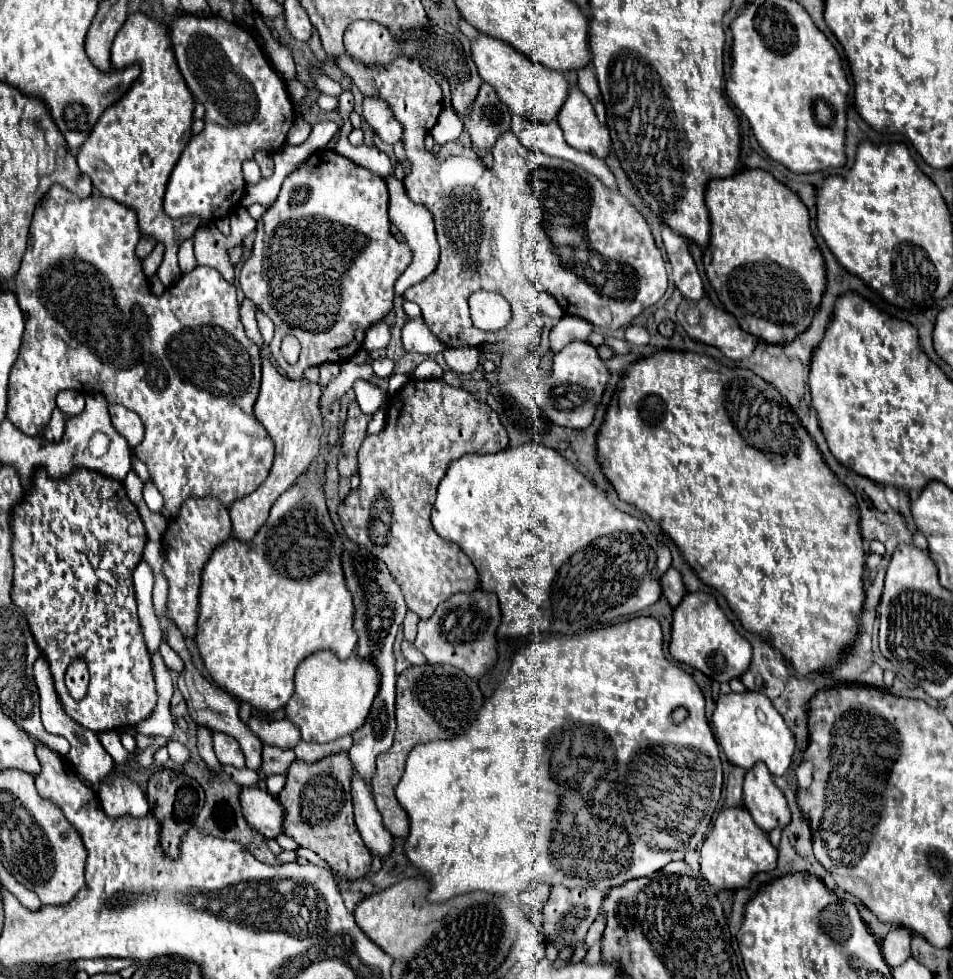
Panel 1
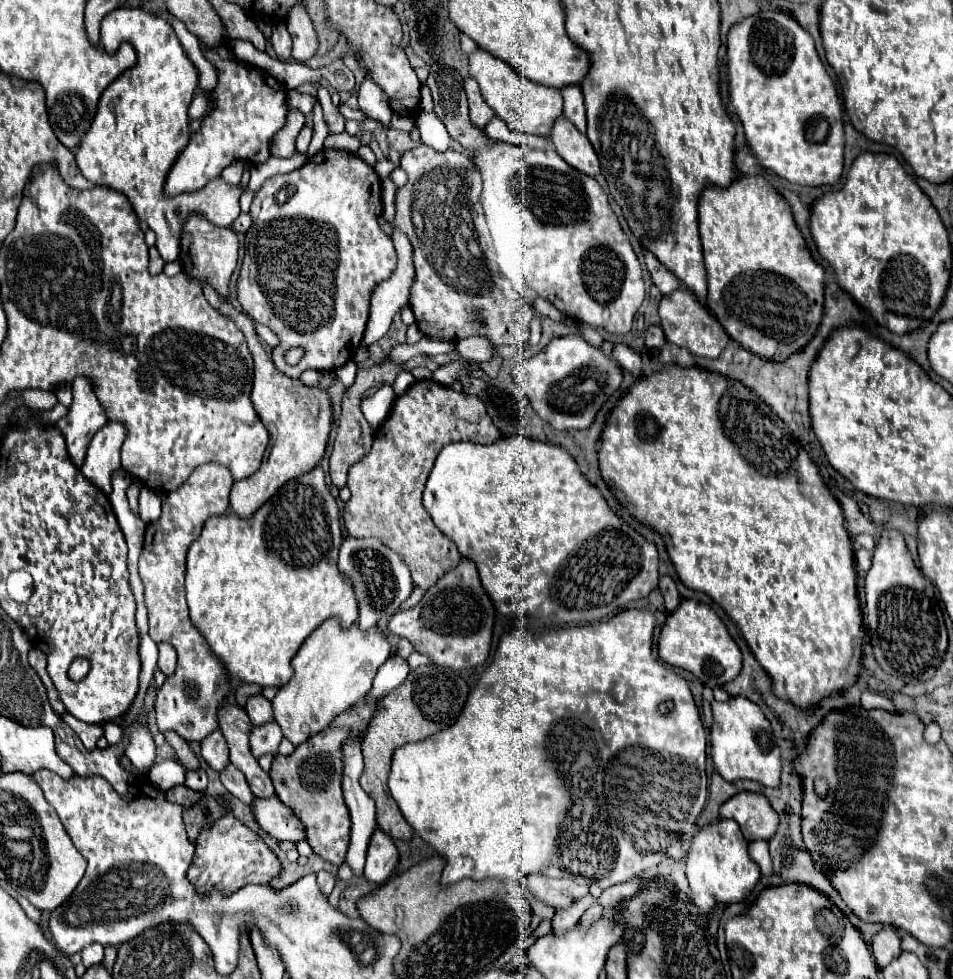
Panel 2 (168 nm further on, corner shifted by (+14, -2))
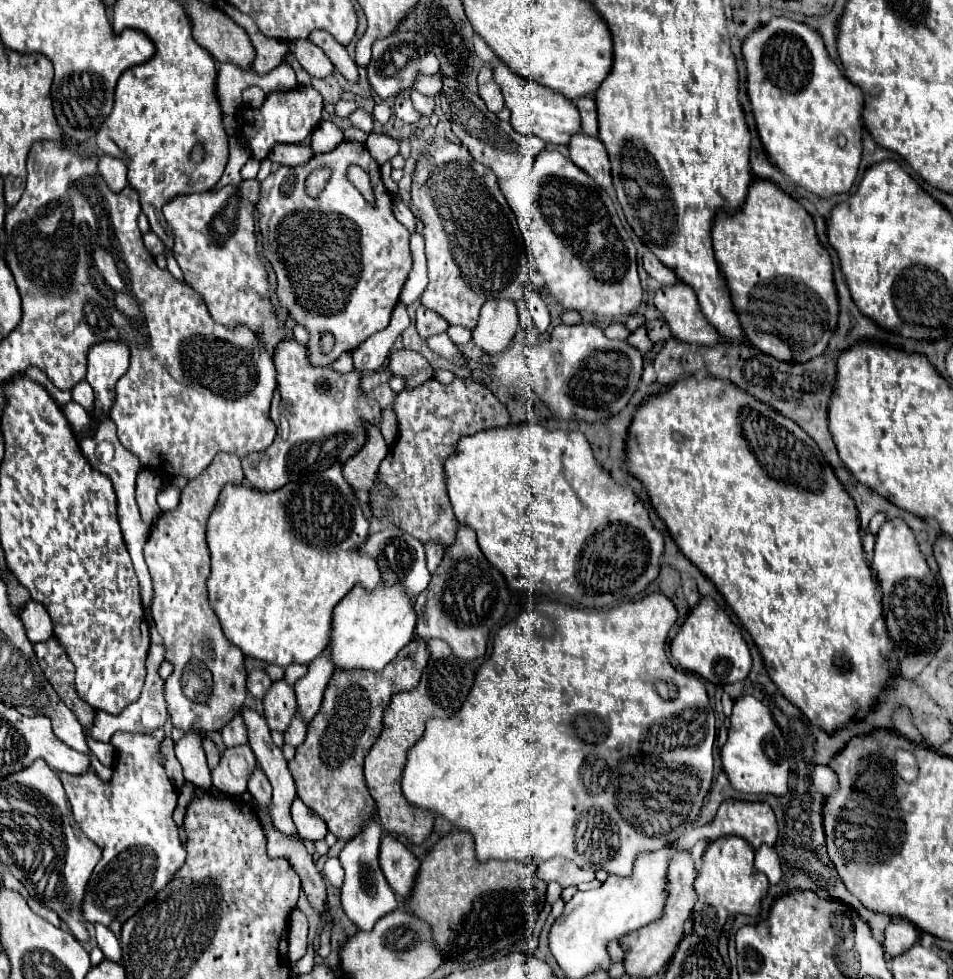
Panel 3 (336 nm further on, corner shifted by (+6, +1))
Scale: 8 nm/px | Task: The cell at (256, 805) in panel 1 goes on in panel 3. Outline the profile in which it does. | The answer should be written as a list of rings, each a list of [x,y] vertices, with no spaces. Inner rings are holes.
[[[301,799],[293,801],[291,817],[293,817],[293,823],[295,823],[297,835],[301,839],[317,841],[317,839],[323,839],[327,835],[327,825],[323,823],[323,819],[319,815],[315,815]]]

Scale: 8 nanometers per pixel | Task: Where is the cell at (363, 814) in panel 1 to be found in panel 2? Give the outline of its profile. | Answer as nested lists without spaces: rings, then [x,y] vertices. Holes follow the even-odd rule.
[[[375,830],[369,842],[367,850],[367,864],[365,864],[365,878],[375,884],[387,882],[387,878],[393,874],[393,870],[399,864],[399,852],[393,840],[383,832]]]

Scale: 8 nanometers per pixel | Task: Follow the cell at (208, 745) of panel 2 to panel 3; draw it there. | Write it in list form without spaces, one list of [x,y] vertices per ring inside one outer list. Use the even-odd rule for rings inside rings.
[[[237,715],[233,721],[229,721],[223,729],[221,729],[221,737],[225,747],[237,747],[247,743],[245,739],[245,723],[241,723],[241,715]]]

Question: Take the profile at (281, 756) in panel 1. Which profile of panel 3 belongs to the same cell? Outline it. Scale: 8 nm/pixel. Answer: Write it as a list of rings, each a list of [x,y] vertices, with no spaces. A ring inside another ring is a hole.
[[[283,679],[275,681],[269,689],[269,695],[265,695],[263,705],[265,705],[265,721],[269,725],[269,731],[283,733],[289,727],[289,719],[293,719],[297,709],[295,691]]]

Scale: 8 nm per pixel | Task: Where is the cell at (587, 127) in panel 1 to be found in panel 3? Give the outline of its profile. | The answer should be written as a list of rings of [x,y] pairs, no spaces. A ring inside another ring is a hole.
[[[575,133],[569,141],[569,159],[589,173],[603,189],[611,187],[611,167],[603,143],[597,137]]]

